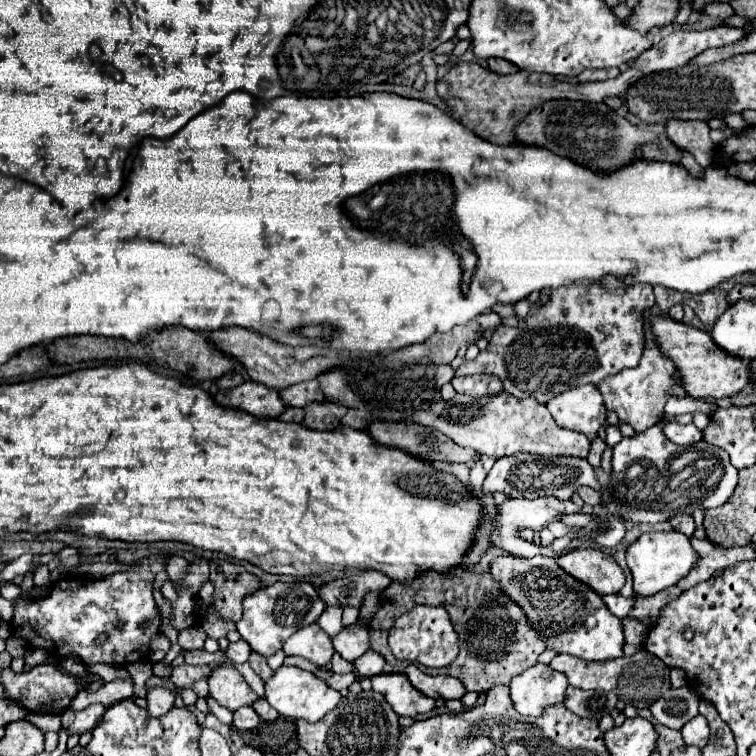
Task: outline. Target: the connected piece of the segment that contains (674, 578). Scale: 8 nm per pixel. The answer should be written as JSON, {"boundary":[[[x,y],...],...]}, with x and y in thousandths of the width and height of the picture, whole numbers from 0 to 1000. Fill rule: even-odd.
{"boundary":[[[853,704],[845,709],[843,717],[837,717],[829,725],[829,749],[837,759],[837,780],[845,788],[864,788],[890,772],[896,772],[901,765],[906,765],[914,751],[922,749],[922,730],[917,728],[909,709],[901,709],[898,704]]]}

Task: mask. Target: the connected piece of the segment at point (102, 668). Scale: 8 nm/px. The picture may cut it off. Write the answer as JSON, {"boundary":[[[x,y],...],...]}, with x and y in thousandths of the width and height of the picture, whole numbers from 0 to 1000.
{"boundary":[[[112,878],[112,886],[115,886],[118,892],[134,894],[139,902],[171,894],[171,889],[168,889],[163,881],[149,881],[149,878]]]}

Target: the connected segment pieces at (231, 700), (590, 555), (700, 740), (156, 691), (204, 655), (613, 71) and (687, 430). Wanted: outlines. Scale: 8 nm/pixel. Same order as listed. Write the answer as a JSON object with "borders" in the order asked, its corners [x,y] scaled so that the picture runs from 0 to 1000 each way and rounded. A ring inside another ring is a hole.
{"borders":[[[[295,878],[282,886],[276,894],[276,918],[306,942],[316,934],[332,934],[343,923],[308,878]]],[[[758,728],[742,735],[737,746],[792,788],[816,786],[827,772],[827,759],[811,735],[792,728]]],[[[922,944],[917,952],[911,952],[906,960],[903,960],[903,979],[906,984],[911,987],[922,987],[922,989],[930,989],[935,981],[938,981],[938,958],[933,952],[933,947]]],[[[200,910],[194,915],[194,939],[200,947],[216,947],[218,942],[224,942],[224,937],[229,937],[229,929],[231,915],[221,910]]],[[[242,860],[242,870],[245,870],[247,878],[271,881],[271,878],[282,878],[282,876],[292,873],[292,862],[276,865],[276,862],[271,862],[271,860]]],[[[803,90],[803,93],[774,93],[763,101],[766,108],[790,108],[790,106],[806,106],[819,101],[821,93],[819,90]]],[[[885,558],[885,561],[880,561],[877,571],[890,587],[898,587],[898,590],[911,590],[911,587],[919,587],[919,585],[925,585],[930,579],[927,569],[922,569],[919,561]]]]}

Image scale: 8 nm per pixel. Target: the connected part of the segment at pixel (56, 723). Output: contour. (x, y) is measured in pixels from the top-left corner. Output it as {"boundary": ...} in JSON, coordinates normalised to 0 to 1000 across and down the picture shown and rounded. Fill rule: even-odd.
{"boundary":[[[38,944],[30,952],[41,955],[44,960],[49,960],[57,968],[65,968],[65,966],[75,968],[75,966],[81,966],[81,950],[78,947],[67,947],[67,944]]]}

